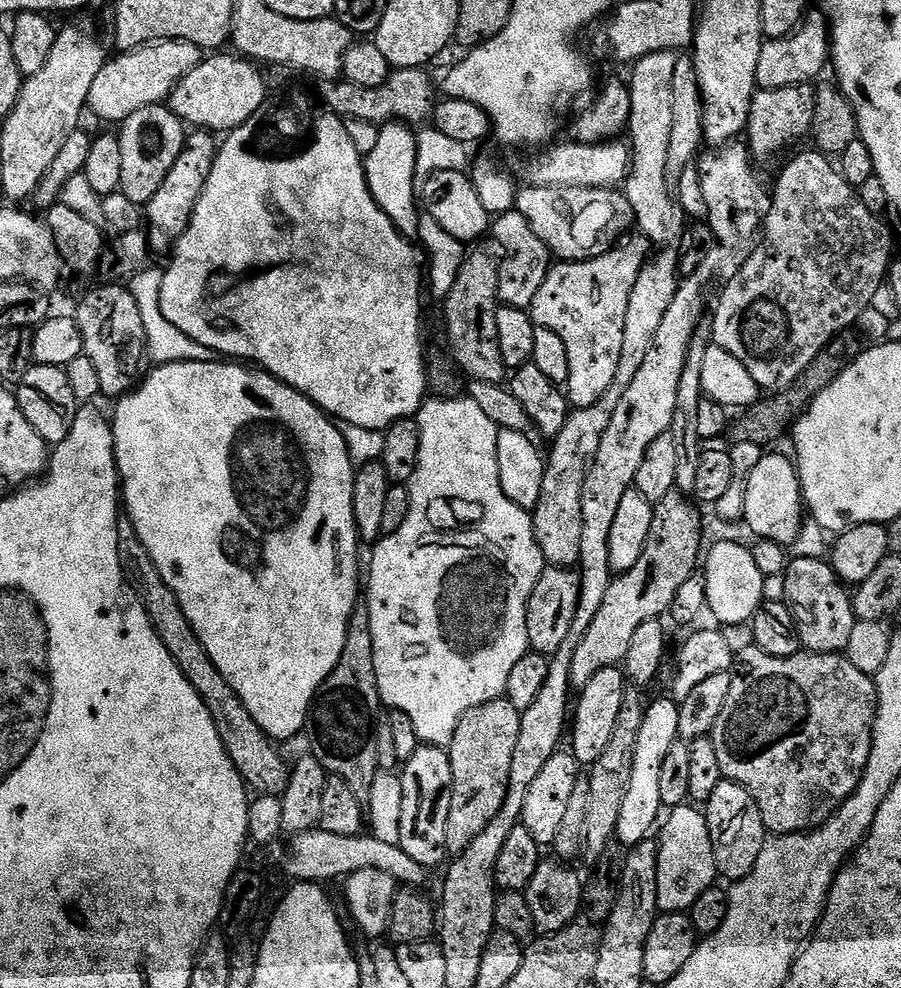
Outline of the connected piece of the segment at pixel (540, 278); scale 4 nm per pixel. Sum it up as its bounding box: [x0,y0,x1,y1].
[490,210,550,309]

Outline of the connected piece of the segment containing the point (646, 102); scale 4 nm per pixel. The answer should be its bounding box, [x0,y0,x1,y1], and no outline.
[622,52,678,246]

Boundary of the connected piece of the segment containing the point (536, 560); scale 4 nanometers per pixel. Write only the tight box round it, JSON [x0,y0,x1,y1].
[366,395,546,749]

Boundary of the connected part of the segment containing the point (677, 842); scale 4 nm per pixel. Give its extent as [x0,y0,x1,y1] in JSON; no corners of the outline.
[658,802,718,912]

